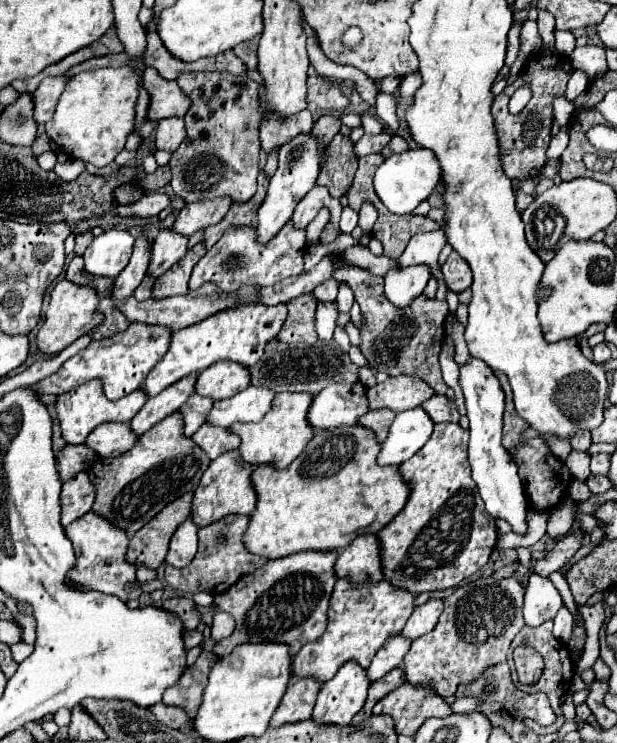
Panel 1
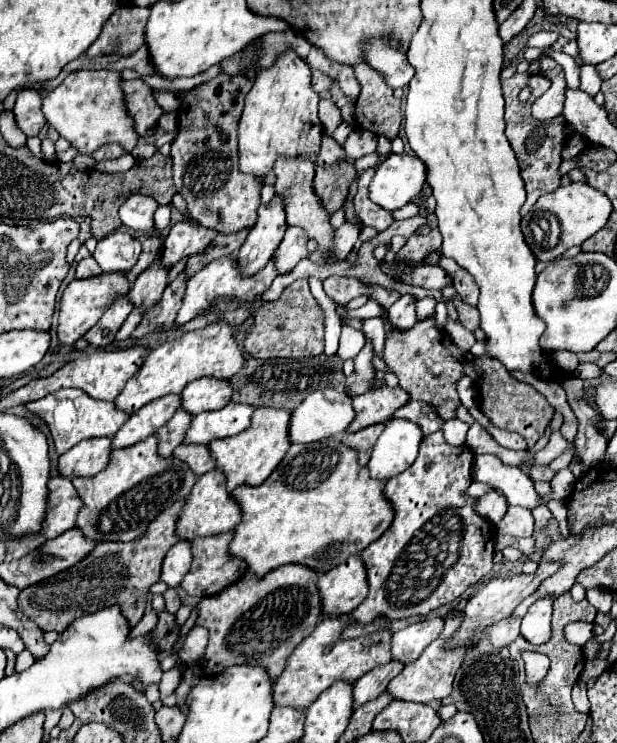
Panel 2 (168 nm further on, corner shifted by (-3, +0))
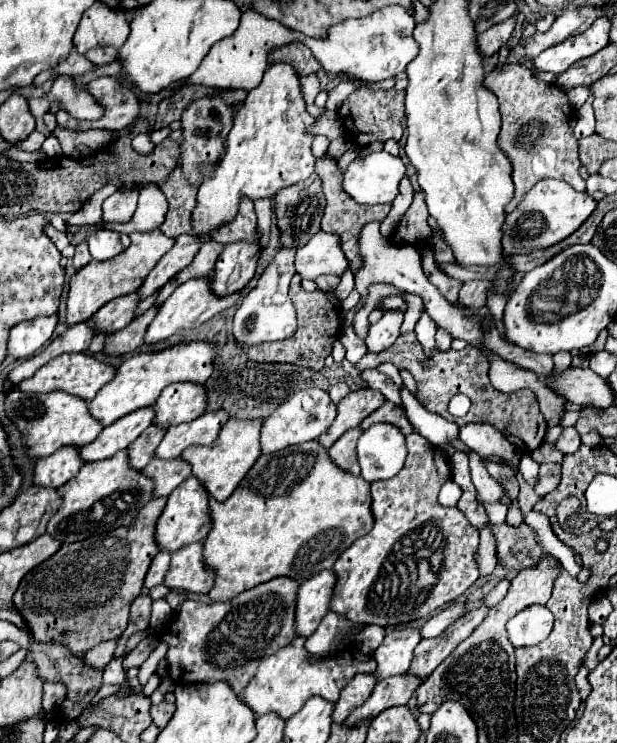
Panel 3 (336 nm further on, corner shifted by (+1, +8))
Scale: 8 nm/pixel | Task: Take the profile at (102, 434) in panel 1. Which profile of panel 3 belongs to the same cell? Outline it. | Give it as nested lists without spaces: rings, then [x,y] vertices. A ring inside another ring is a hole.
[[[61,447],[61,451],[37,461],[35,483],[43,487],[61,487],[77,475],[81,465],[79,447]]]

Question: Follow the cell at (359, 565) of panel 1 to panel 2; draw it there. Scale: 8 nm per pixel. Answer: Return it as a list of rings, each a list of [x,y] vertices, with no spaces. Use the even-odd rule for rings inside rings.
[[[351,555],[341,567],[321,575],[317,589],[321,595],[321,615],[339,617],[353,611],[367,595],[365,567],[359,555]]]

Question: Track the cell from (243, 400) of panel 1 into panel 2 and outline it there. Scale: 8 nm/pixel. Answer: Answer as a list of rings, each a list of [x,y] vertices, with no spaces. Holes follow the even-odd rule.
[[[229,403],[221,411],[205,411],[205,415],[193,417],[183,443],[207,445],[213,439],[237,435],[249,427],[253,411],[253,407],[245,407],[239,403]]]

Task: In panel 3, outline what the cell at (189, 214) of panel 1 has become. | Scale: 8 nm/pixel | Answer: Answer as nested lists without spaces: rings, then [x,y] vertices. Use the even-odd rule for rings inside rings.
[[[191,233],[179,235],[171,251],[167,251],[147,275],[147,279],[139,287],[139,295],[143,295],[145,299],[157,289],[161,289],[173,275],[177,275],[181,269],[185,269],[193,261],[199,247],[201,247],[201,239],[197,239],[197,235],[191,235]]]

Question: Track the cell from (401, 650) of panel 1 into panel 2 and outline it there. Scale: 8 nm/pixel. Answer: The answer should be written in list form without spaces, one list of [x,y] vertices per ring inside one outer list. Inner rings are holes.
[[[391,661],[385,667],[375,667],[367,675],[363,675],[355,685],[353,685],[353,709],[361,707],[367,701],[377,699],[389,685],[389,681],[401,673],[401,663]]]

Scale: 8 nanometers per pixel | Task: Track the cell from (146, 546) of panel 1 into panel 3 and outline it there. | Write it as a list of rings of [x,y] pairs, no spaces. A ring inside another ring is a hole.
[[[153,499],[135,517],[135,525],[63,545],[51,559],[29,571],[13,595],[13,605],[39,641],[59,641],[81,655],[105,639],[119,637],[129,623],[129,607],[143,589],[145,575],[159,551],[155,527],[167,499]],[[67,631],[67,637],[61,635]]]

